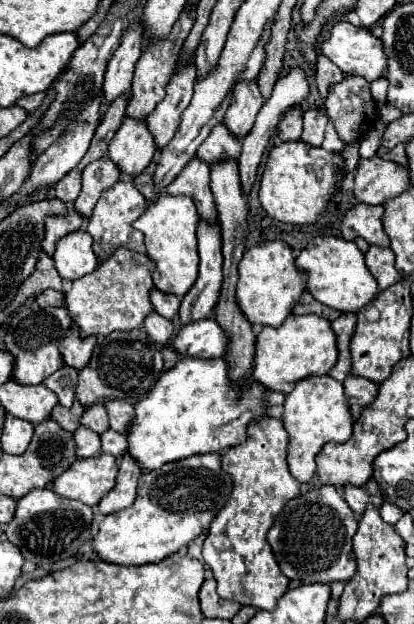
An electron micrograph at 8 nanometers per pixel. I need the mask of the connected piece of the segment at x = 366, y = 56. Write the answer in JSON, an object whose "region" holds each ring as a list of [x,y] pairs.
{"region":[[[340,21],[332,27],[330,39],[322,45],[322,53],[328,55],[328,59],[336,63],[344,75],[360,75],[366,81],[380,79],[388,67],[388,57],[384,55],[384,45],[380,43],[380,39],[374,37],[368,29],[354,27],[348,21]]]}

